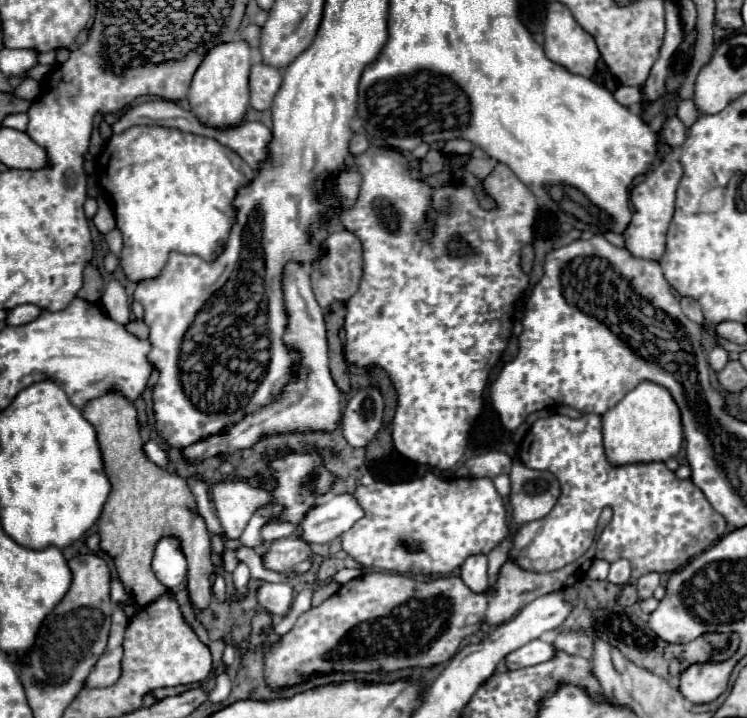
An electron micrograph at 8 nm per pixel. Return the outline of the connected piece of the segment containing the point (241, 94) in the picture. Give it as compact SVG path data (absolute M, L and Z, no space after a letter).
M235 40L213 46L205 54L201 66L197 68L189 88L189 104L195 116L205 126L215 128L239 124L249 104L249 72L251 72L251 46L247 44L247 40Z

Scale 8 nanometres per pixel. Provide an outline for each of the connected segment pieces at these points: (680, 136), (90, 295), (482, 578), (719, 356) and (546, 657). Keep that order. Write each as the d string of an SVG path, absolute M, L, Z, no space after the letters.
M673 116L673 118L665 124L665 128L663 128L663 138L665 138L667 146L671 146L671 148L677 148L677 146L681 146L681 144L685 142L685 126L683 126L683 122L681 122L677 116Z
M89 264L85 268L85 284L83 284L83 288L77 296L83 298L83 300L89 300L89 302L95 302L95 298L101 298L101 292L103 292L101 274Z
M473 554L469 556L461 566L461 578L473 592L483 592L487 582L487 556L485 554Z
M715 346L711 352L709 352L709 366L715 370L715 372L721 372L727 364L727 350L723 350L721 346Z
M533 640L521 648L517 648L515 652L511 652L505 662L509 670L517 670L517 668L525 668L525 666L535 666L541 662L549 662L557 656L557 648L549 642L543 640Z

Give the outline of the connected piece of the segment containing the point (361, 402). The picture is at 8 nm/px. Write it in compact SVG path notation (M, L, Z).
M363 388L351 396L343 410L343 436L355 446L367 446L383 424L383 396L377 388Z

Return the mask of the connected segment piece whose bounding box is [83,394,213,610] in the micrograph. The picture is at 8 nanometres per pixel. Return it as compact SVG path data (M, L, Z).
M105 394L97 400L91 400L83 410L83 416L93 424L97 432L105 474L111 482L111 494L97 522L97 534L101 538L99 548L109 558L113 558L125 592L133 594L135 604L141 608L165 596L167 588L155 578L151 560L157 542L165 536L173 536L179 540L181 552L187 558L189 600L195 610L209 608L213 594L209 582L213 572L209 530L205 520L197 514L195 496L191 494L187 482L145 458L143 440L137 426L137 412L127 398L121 394Z

